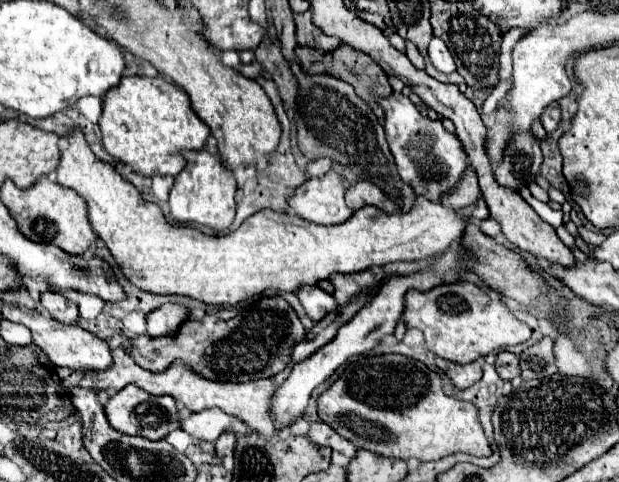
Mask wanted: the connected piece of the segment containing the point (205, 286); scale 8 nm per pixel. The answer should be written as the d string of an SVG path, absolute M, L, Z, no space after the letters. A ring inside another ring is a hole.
M75 128L69 136L69 148L61 154L61 164L57 168L57 182L61 186L67 186L75 190L85 202L87 202L87 216L91 220L93 230L99 234L99 238L107 244L111 250L111 256L123 270L125 278L133 282L137 288L153 292L153 294L181 294L195 300L201 300L205 304L223 306L223 304L237 304L245 298L251 298L255 294L261 294L263 290L275 288L293 292L305 284L315 286L319 280L329 278L335 272L351 274L359 270L367 270L371 266L385 266L391 262L405 262L405 260L421 260L439 252L445 252L449 246L461 240L461 234L465 230L465 218L457 214L457 208L469 206L477 202L479 186L477 186L477 174L473 168L467 168L463 180L457 184L457 188L443 196L441 202L429 202L423 196L417 196L415 206L407 214L383 214L381 210L373 206L363 206L357 212L353 212L353 218L345 220L337 226L319 226L309 220L303 220L295 214L287 212L275 212L275 210L259 210L253 216L249 216L235 232L225 236L205 236L195 228L187 226L175 226L165 220L161 208L153 202L145 202L139 194L139 190L123 180L113 166L101 162L91 152L89 144L85 142L79 128Z

